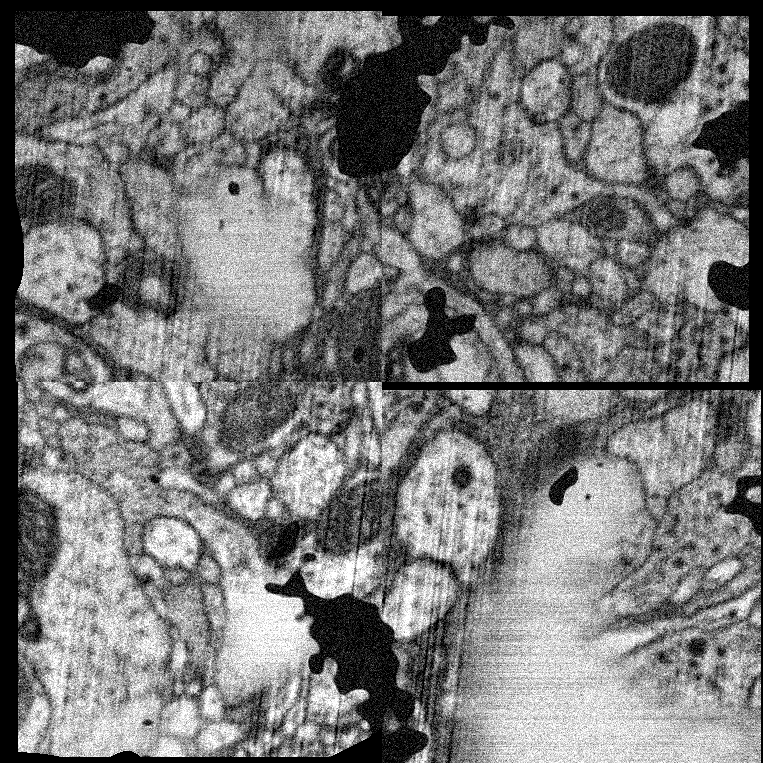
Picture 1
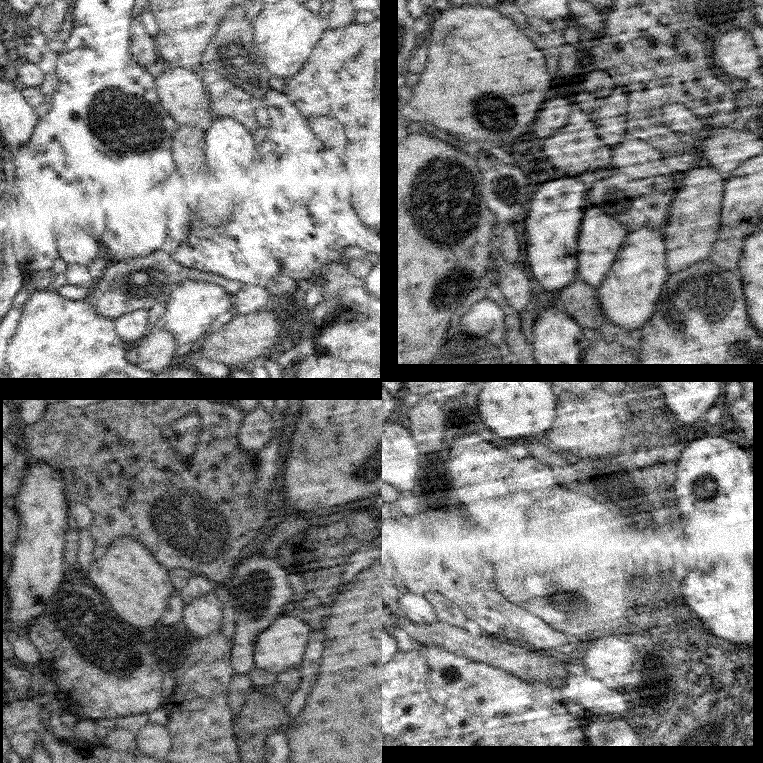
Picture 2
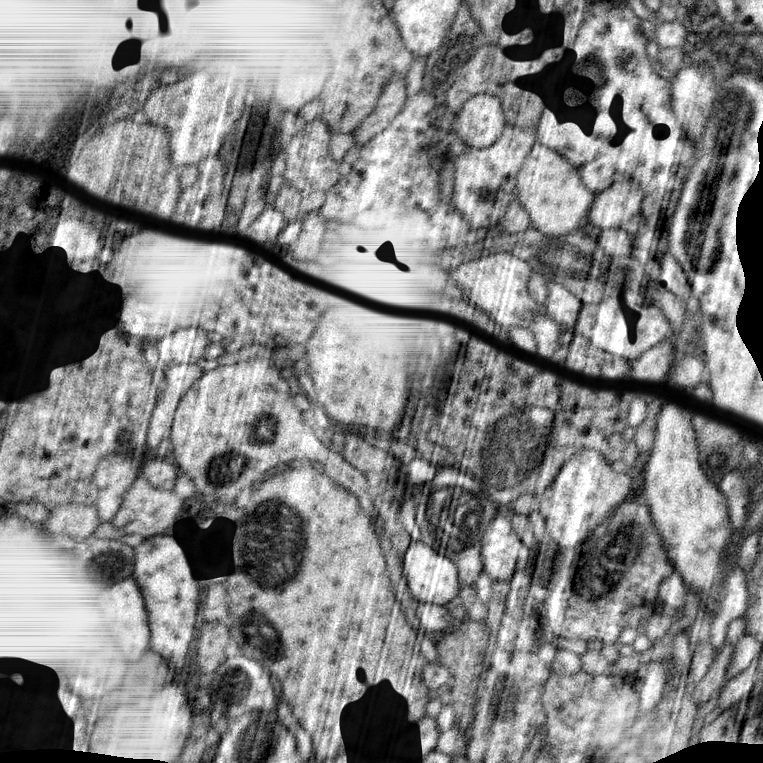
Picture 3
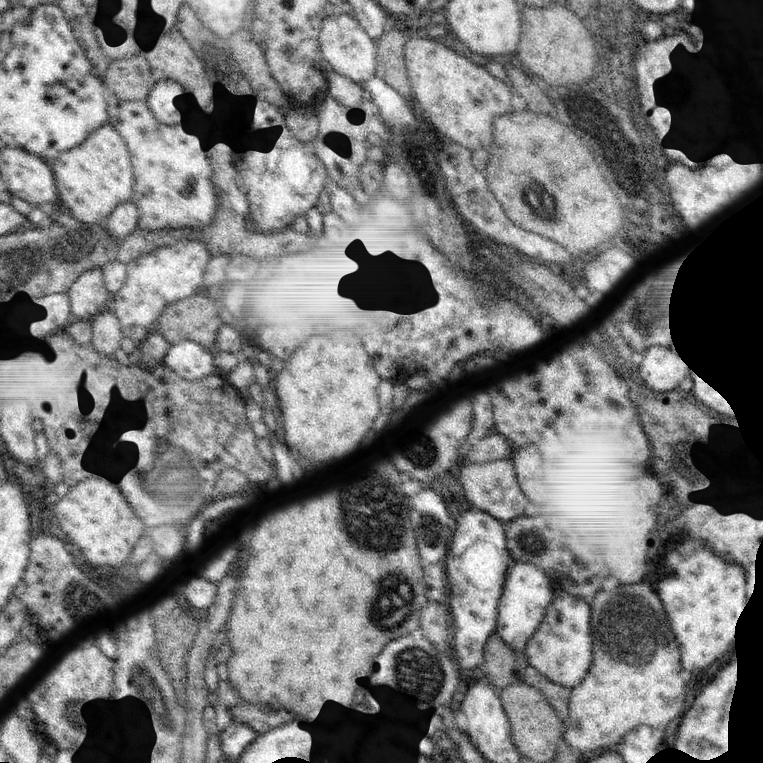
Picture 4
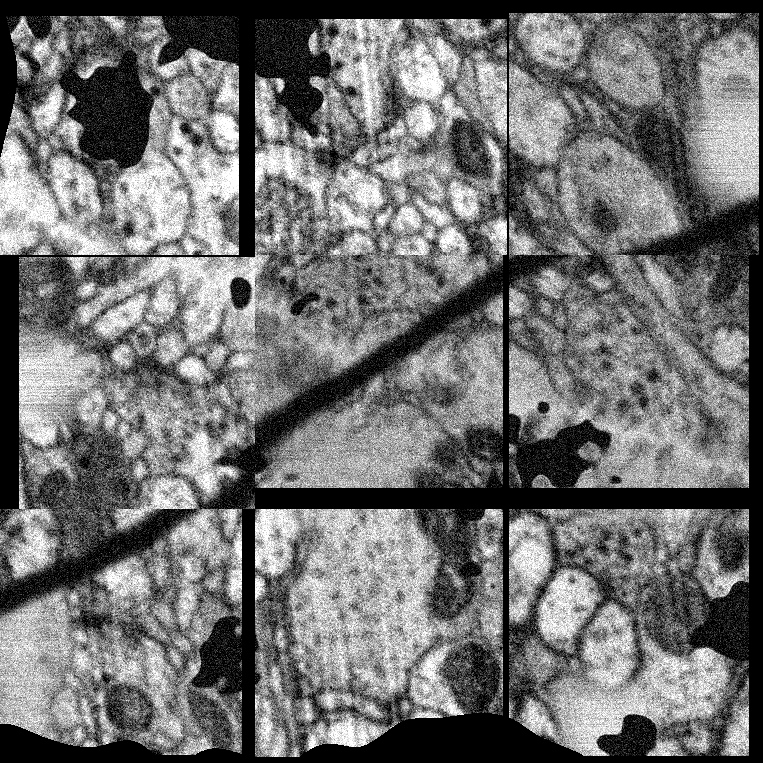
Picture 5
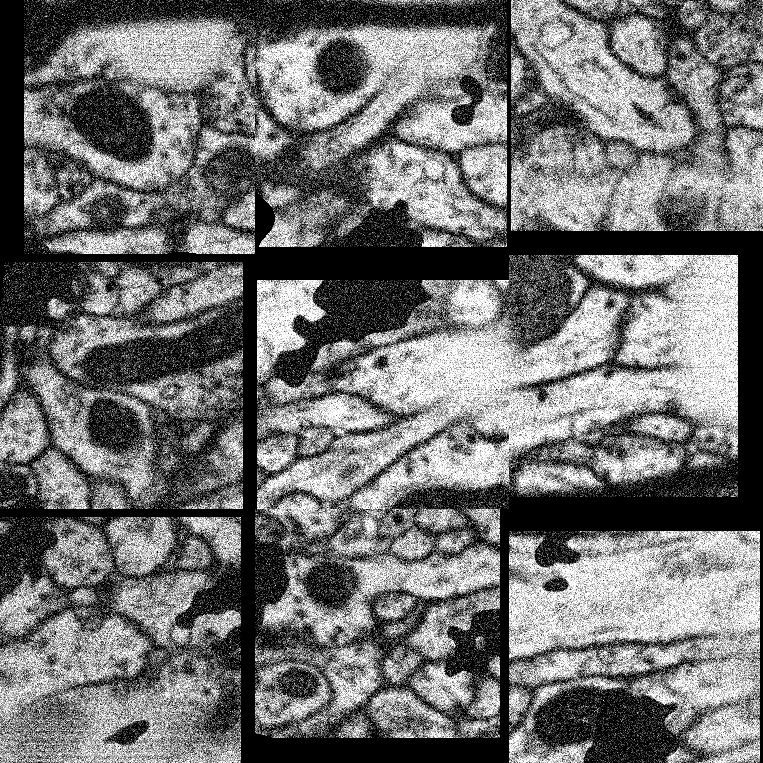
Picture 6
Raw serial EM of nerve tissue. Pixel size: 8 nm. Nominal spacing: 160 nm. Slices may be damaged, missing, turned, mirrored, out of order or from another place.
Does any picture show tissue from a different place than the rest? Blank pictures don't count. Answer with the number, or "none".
6

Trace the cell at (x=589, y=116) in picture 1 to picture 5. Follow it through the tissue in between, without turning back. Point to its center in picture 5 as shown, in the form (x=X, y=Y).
(x=187, y=98)

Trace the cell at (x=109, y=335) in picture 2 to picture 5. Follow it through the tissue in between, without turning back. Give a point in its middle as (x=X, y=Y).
(x=111, y=327)

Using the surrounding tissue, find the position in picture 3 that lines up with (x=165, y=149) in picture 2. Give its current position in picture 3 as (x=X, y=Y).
(x=544, y=115)

